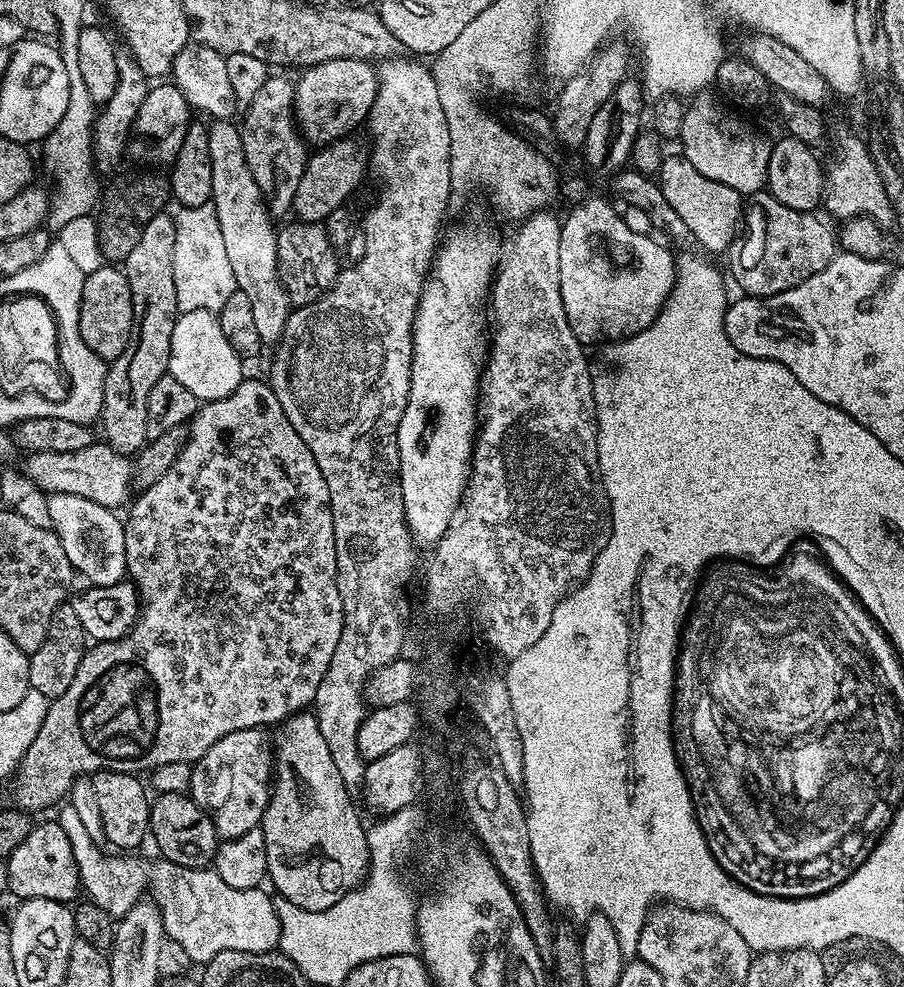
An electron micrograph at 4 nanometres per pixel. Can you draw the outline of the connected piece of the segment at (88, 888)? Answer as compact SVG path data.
M70 806L59 809L58 822L62 830L66 832L66 838L70 838L70 850L74 850L74 862L78 866L80 885L82 892L89 901L96 903L113 918L119 918L138 903L138 898L147 886L152 891L151 903L160 911L160 917L164 923L164 931L169 941L173 940L197 966L203 966L226 950L242 950L243 952L270 952L280 943L280 919L276 913L276 900L264 893L263 887L250 890L234 890L234 886L226 886L222 878L211 867L187 868L175 865L163 858L156 860L139 860L136 854L112 854L116 856L104 856L101 845L90 838L84 823L78 818L77 811Z

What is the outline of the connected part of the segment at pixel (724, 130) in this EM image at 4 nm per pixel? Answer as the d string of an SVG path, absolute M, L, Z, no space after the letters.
M708 94L695 97L685 109L678 143L684 147L682 155L699 174L730 186L744 198L761 191L767 185L772 149L770 140L762 133L755 132L718 101L708 97Z

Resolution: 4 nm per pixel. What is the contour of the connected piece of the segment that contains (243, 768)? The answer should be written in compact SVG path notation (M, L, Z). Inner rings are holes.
M264 728L234 730L234 734L226 734L226 738L218 738L218 742L214 742L214 746L210 746L210 750L206 750L206 754L202 754L202 758L192 764L192 787L190 789L190 796L207 812L209 818L213 820L214 830L217 832L221 841L233 840L234 838L240 837L241 834L246 834L246 830L258 828L261 820L264 819L264 811L268 805L270 795L270 785L274 780L274 744L270 736L268 740L266 733L267 731Z

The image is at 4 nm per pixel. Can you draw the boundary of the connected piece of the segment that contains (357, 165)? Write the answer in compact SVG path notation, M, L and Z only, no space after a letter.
M356 138L336 140L333 144L317 147L316 152L307 157L302 174L302 182L298 182L298 194L294 198L292 208L295 215L310 224L318 224L327 220L334 210L345 207L349 203L348 195L360 184L364 176L364 168L369 167L370 156Z

